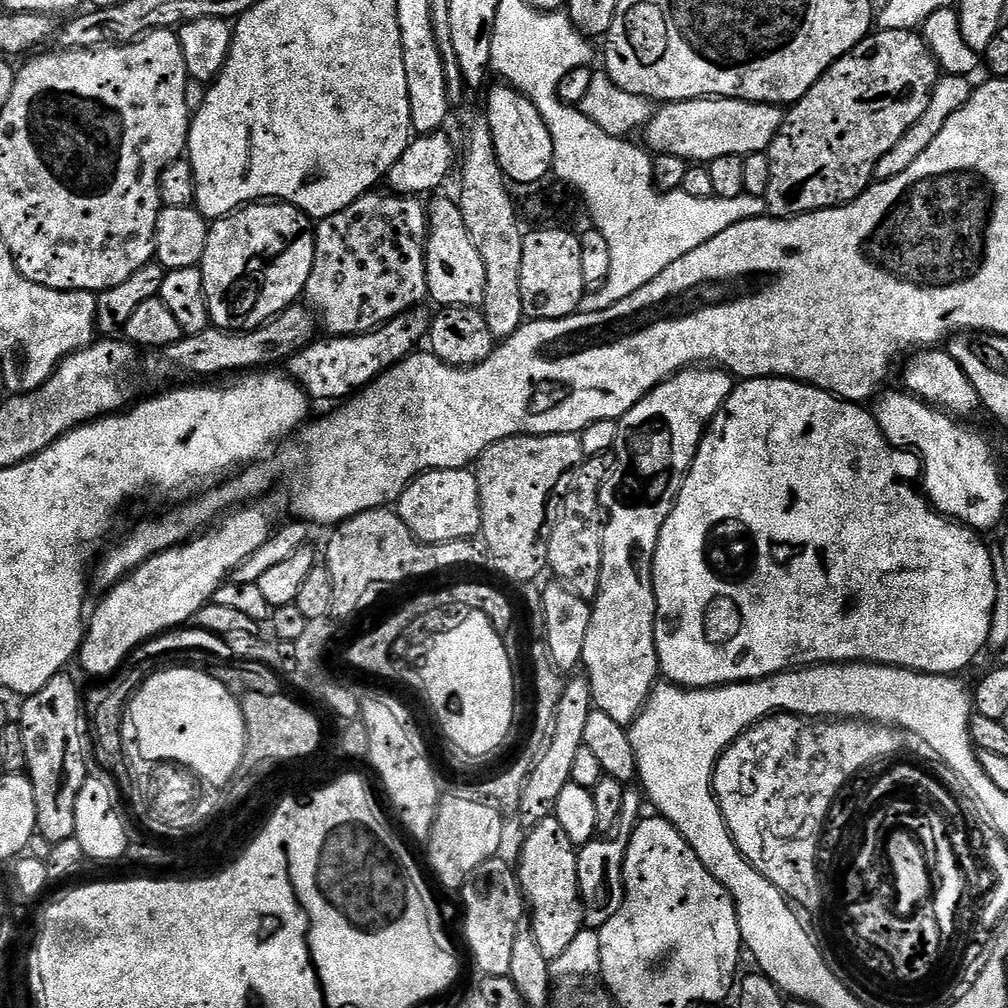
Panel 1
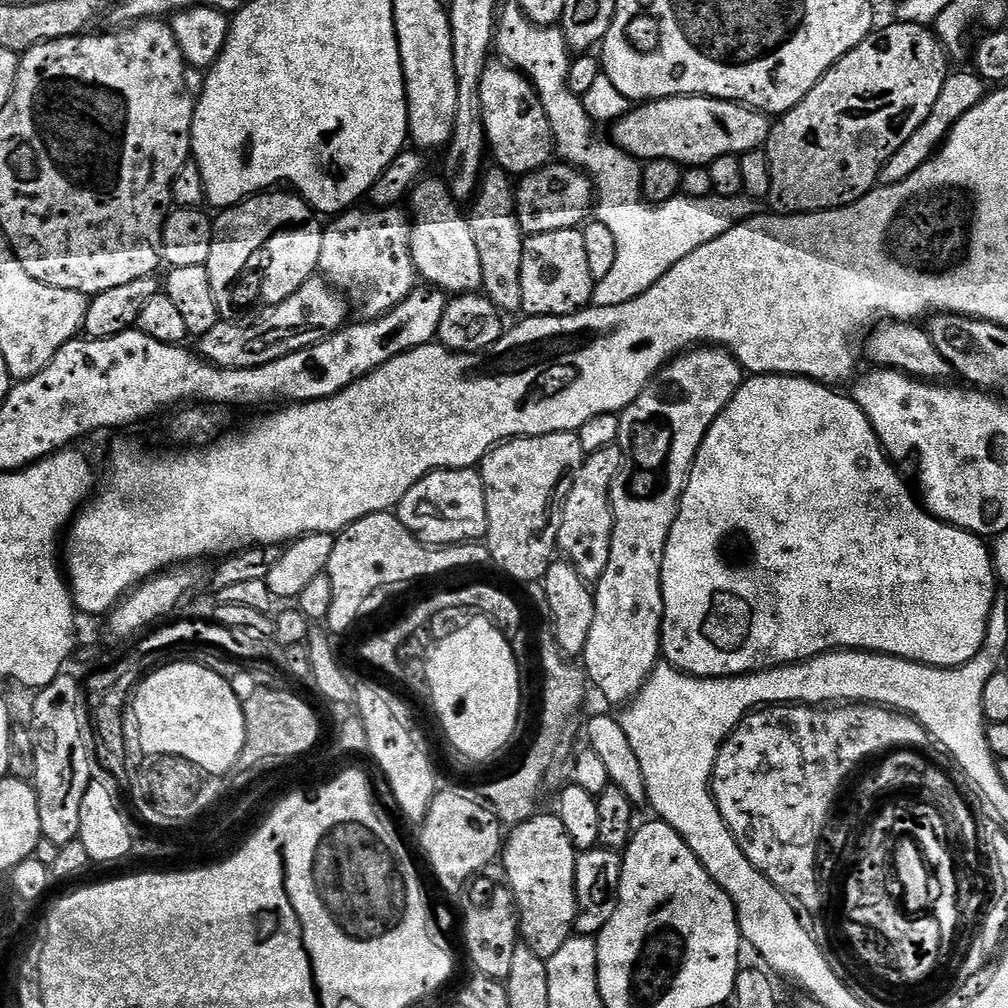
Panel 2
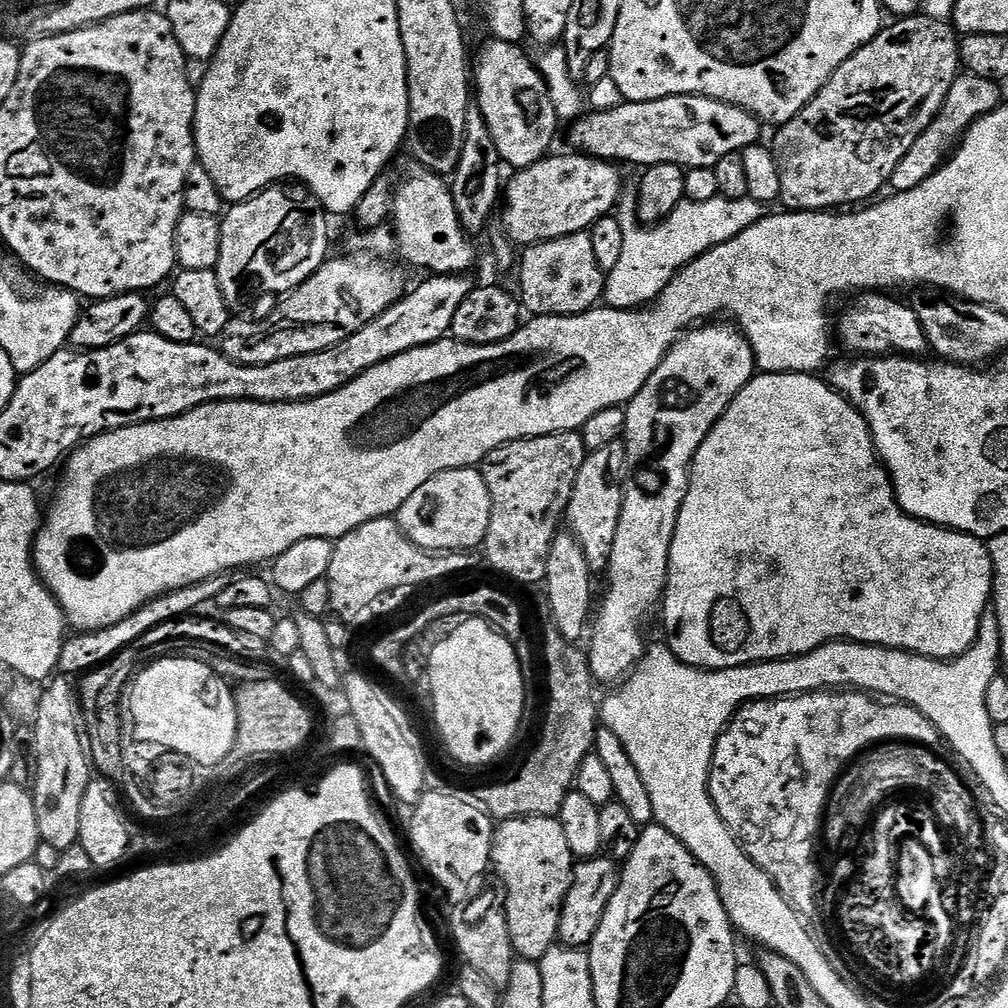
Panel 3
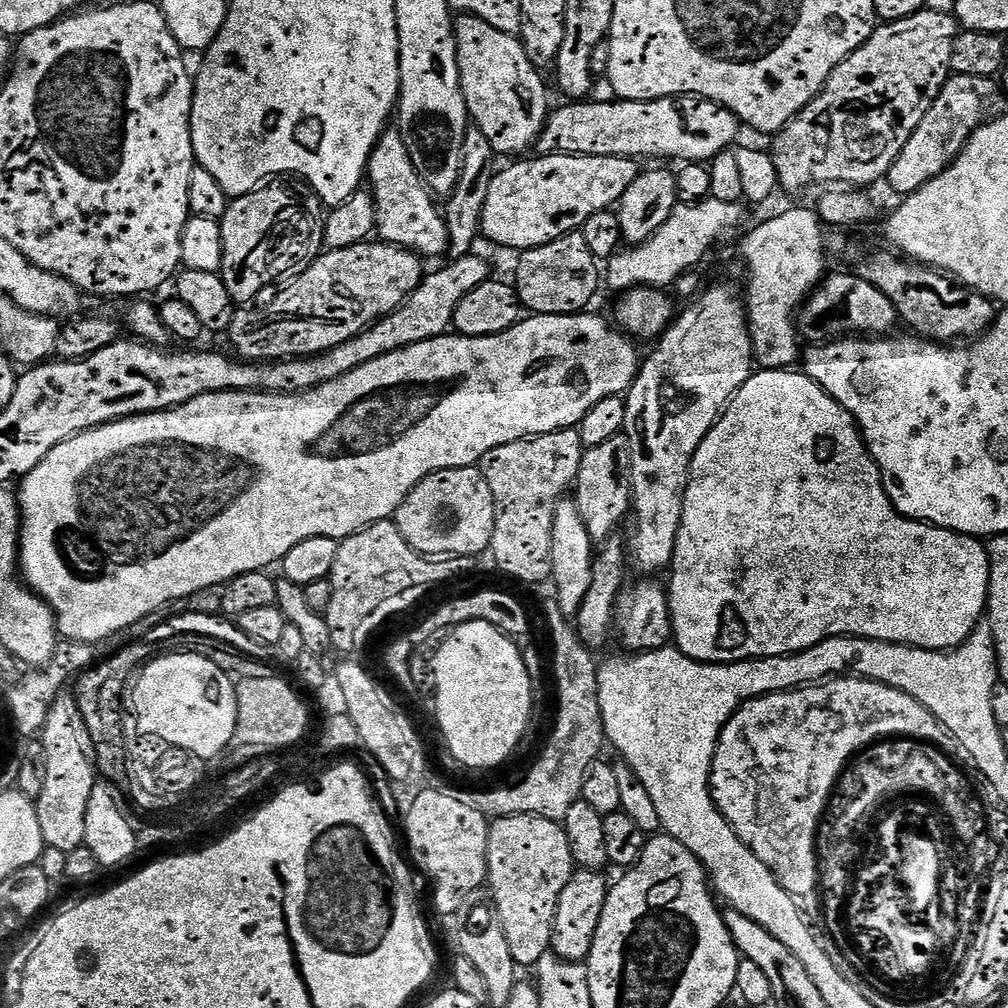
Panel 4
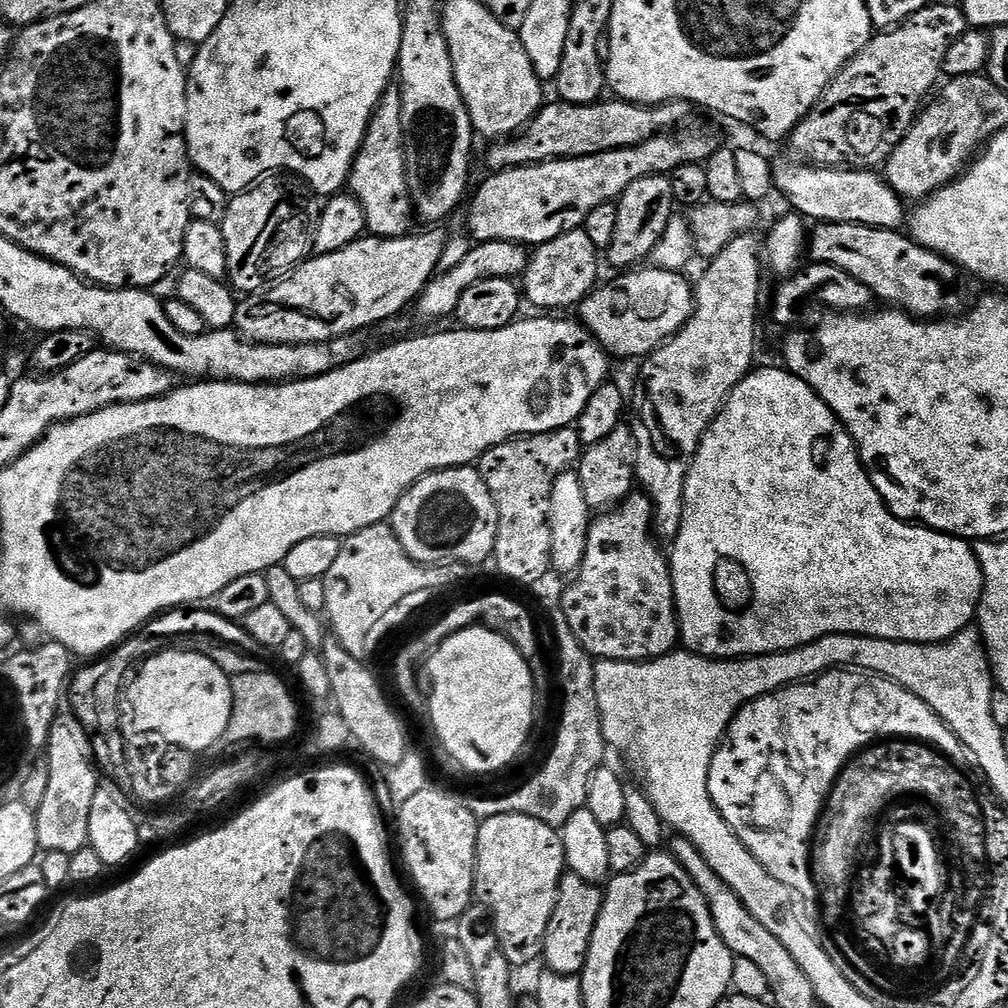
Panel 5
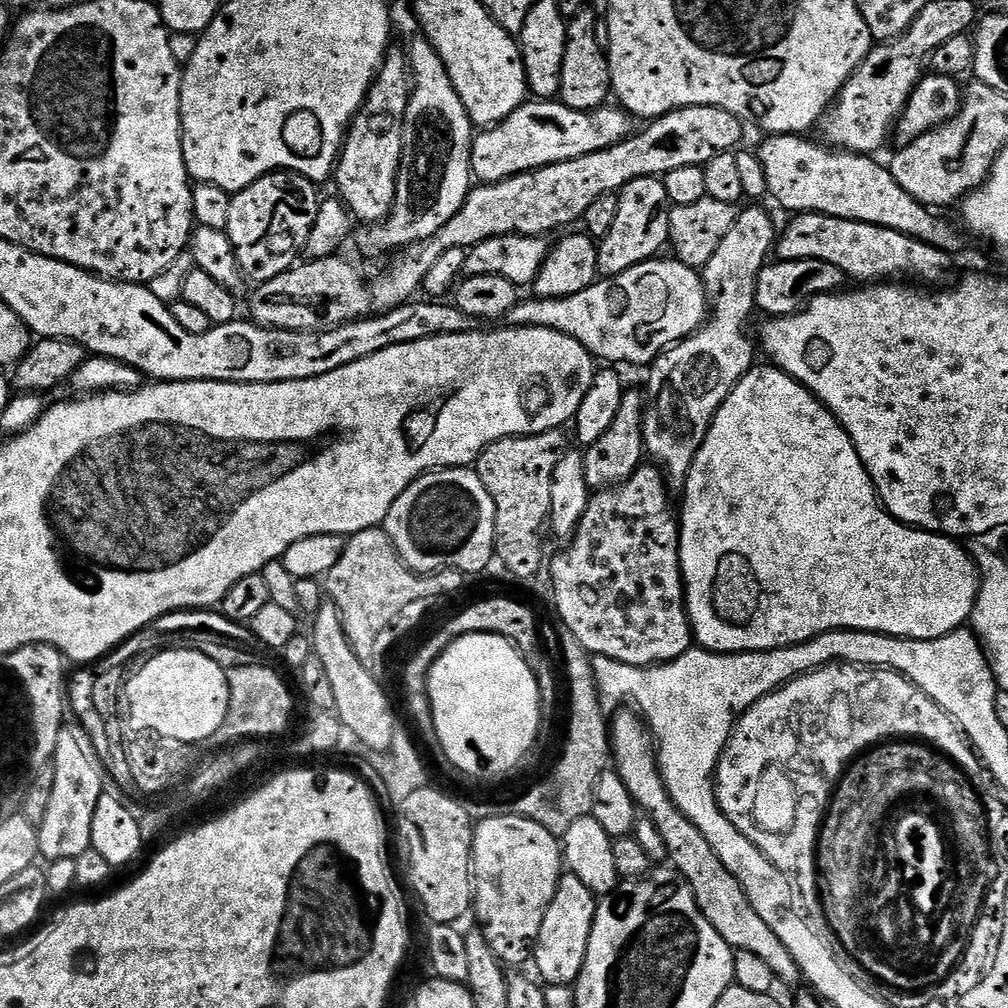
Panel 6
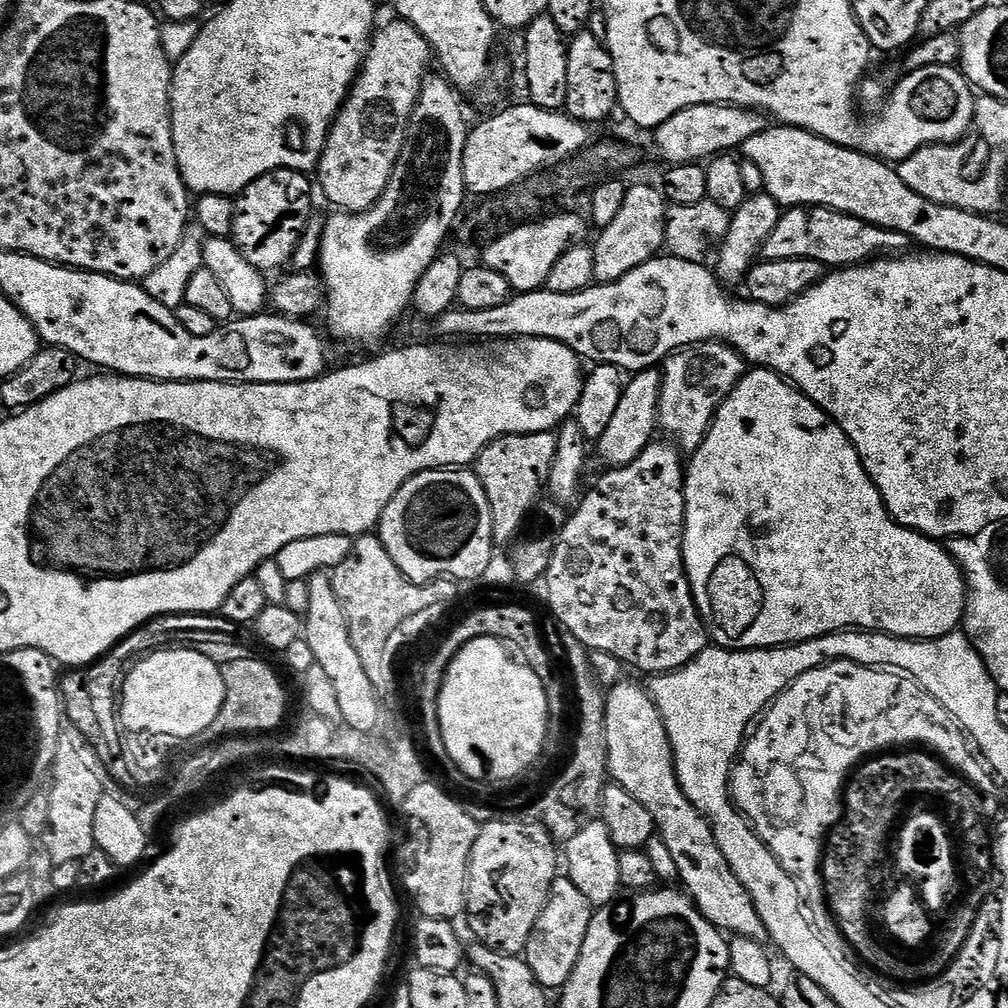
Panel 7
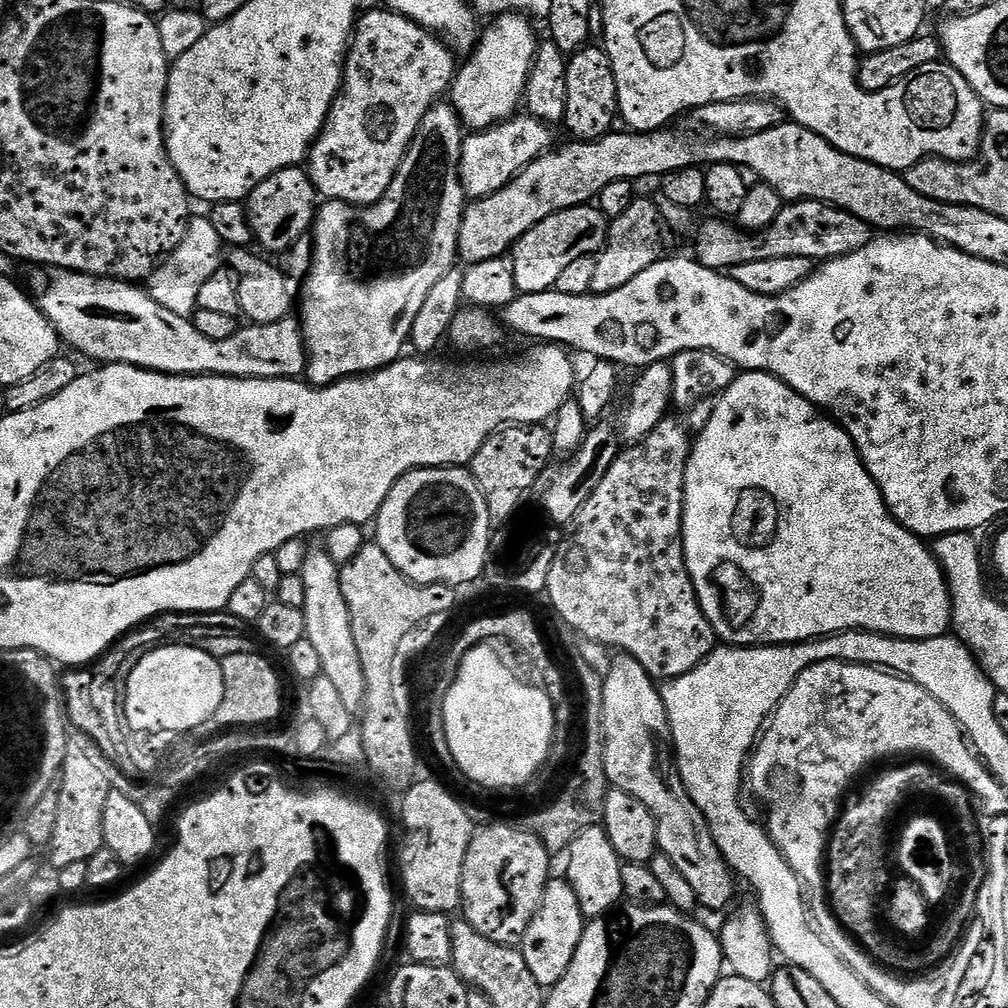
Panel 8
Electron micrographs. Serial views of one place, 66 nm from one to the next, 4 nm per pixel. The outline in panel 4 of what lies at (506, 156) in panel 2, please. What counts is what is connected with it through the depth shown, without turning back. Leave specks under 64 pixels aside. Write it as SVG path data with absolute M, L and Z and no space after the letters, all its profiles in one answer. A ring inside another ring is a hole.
M460 14L455 17L454 27L456 29L456 49L458 50L458 70L460 71L460 85L462 86L462 94L464 101L468 107L468 115L471 123L475 127L482 130L482 134L486 134L486 138L490 142L490 146L494 146L494 150L501 157L512 156L510 158L519 157L527 148L531 149L536 141L540 138L540 131L544 128L544 123L548 121L550 115L550 107L548 108L548 88L544 85L544 80L540 77L541 69L532 63L528 57L528 51L524 49L524 44L519 38L519 35L511 36L502 30L494 30L494 26L490 26L490 22L486 22L477 16L469 16L467 14Z

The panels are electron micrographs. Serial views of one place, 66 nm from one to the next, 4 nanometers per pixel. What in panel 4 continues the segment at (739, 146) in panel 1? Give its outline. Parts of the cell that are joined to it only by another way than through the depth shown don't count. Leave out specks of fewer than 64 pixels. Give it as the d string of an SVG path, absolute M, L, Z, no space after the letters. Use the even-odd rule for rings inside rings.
M698 96L564 102L557 112L555 109L549 115L534 148L542 156L661 156L675 162L710 162L718 153L737 143L736 135L740 131L742 125L729 108Z

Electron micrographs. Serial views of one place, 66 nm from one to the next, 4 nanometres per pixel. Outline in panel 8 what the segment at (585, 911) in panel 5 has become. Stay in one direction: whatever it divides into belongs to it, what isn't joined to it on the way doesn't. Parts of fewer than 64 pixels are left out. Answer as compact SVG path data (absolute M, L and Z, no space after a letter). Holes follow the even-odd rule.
M549 879L546 890L542 894L542 902L530 922L526 926L524 939L518 947L526 958L526 966L530 966L530 974L545 990L550 990L570 970L570 962L574 962L574 954L578 950L578 942L582 942L586 917L578 906L578 894L567 882L567 879Z

